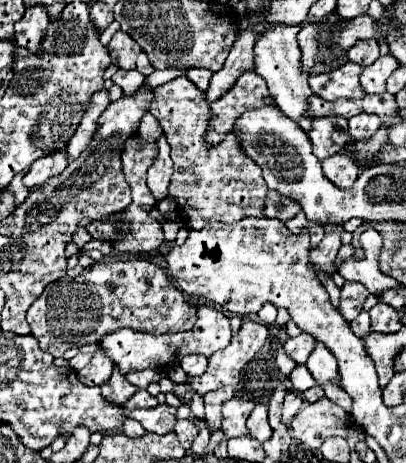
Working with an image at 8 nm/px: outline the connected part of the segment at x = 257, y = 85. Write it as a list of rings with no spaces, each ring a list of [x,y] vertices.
[[[253,70],[243,72],[231,90],[227,90],[219,100],[211,102],[213,118],[211,118],[211,128],[209,128],[211,130],[209,144],[221,142],[221,138],[225,138],[225,134],[229,130],[233,130],[235,120],[243,112],[273,106],[273,104],[275,104],[275,100],[269,94],[265,80],[259,74],[255,74]]]

